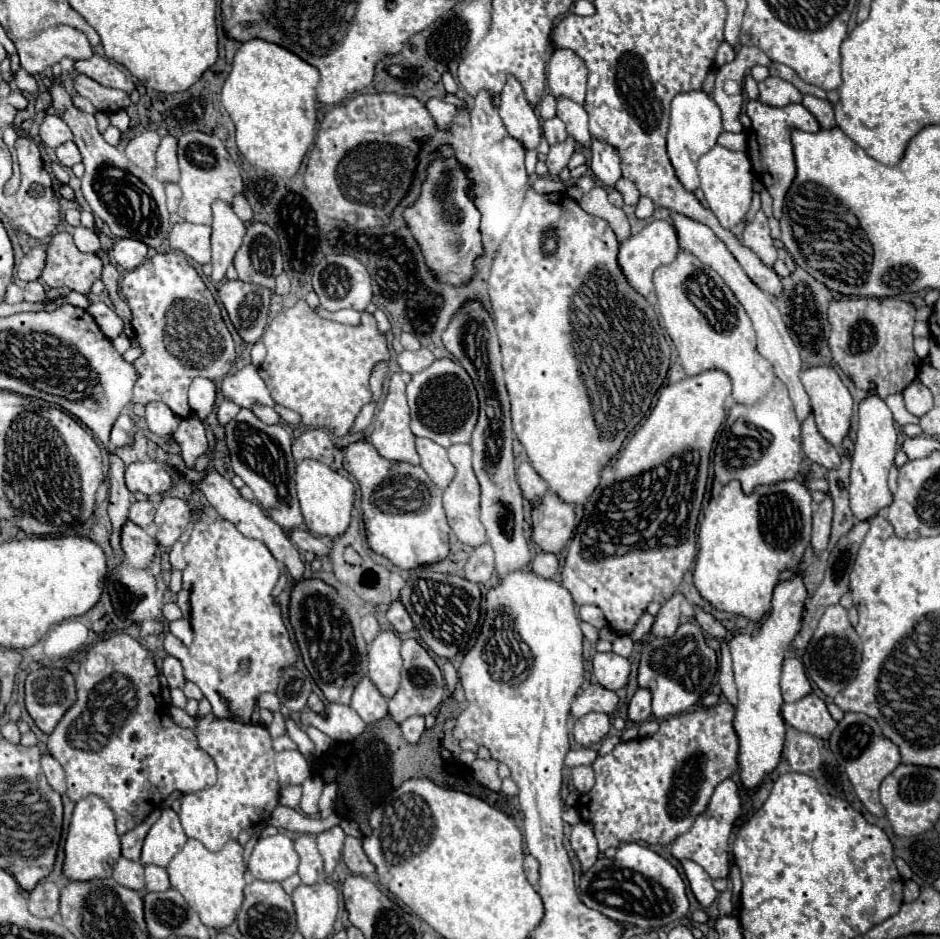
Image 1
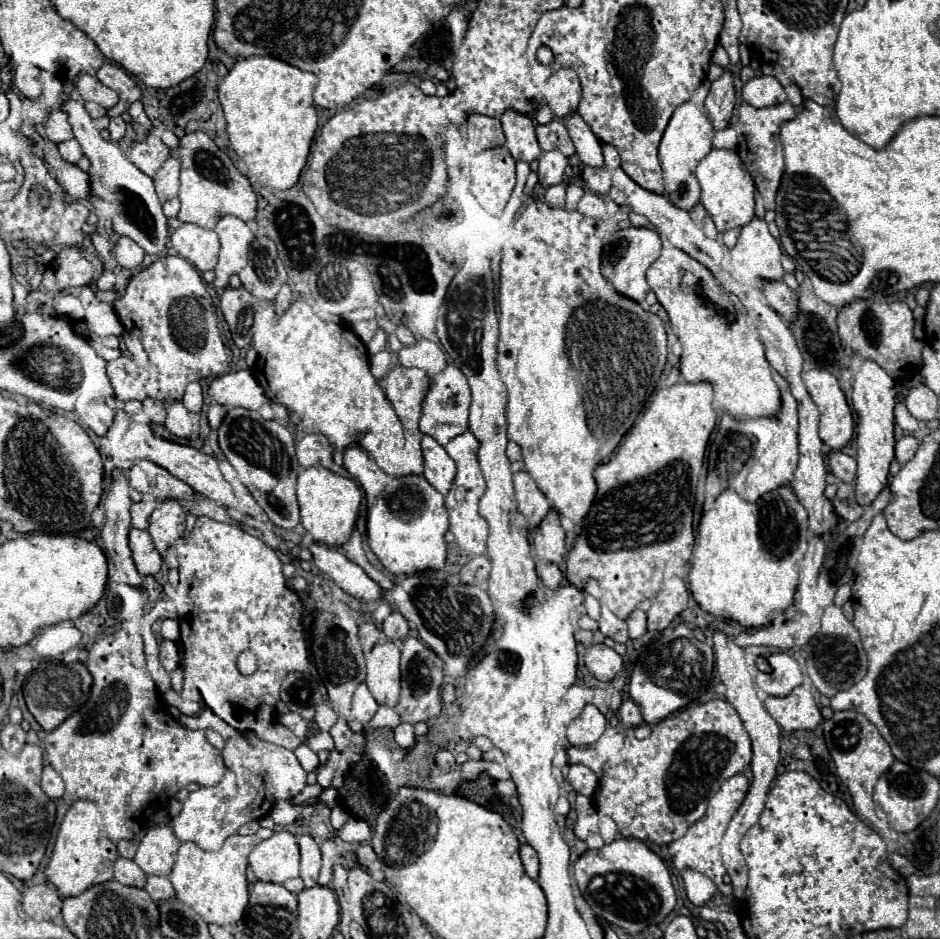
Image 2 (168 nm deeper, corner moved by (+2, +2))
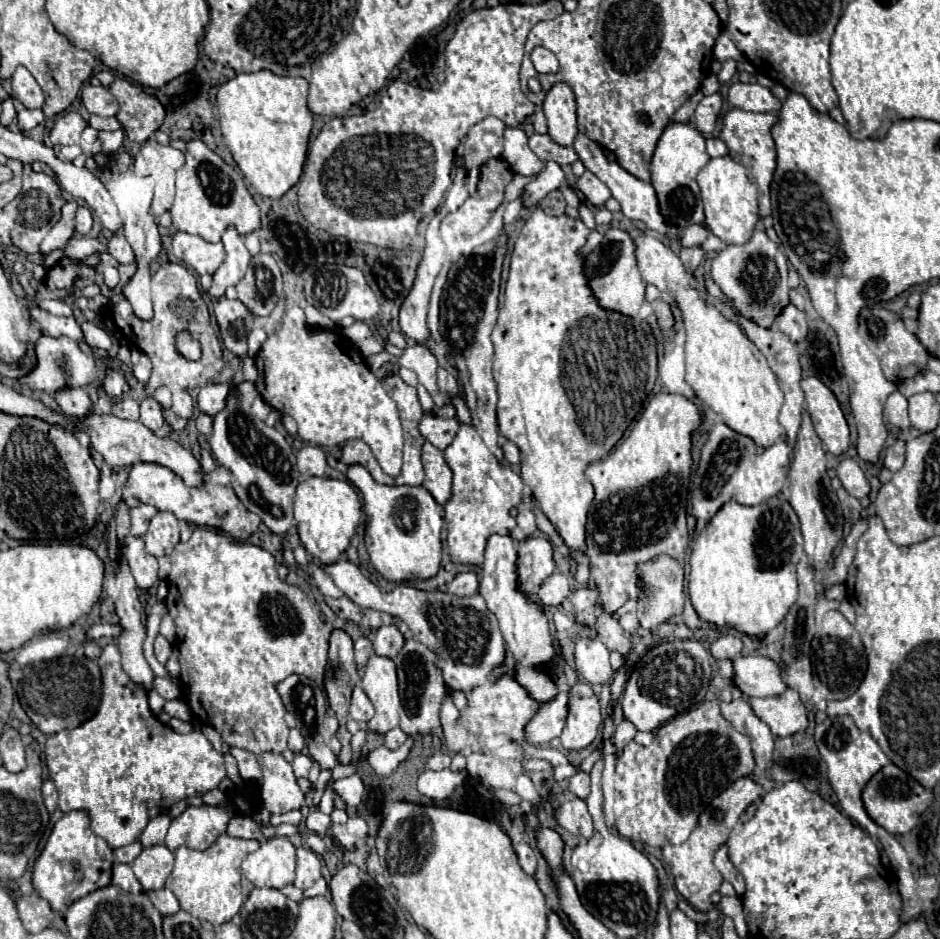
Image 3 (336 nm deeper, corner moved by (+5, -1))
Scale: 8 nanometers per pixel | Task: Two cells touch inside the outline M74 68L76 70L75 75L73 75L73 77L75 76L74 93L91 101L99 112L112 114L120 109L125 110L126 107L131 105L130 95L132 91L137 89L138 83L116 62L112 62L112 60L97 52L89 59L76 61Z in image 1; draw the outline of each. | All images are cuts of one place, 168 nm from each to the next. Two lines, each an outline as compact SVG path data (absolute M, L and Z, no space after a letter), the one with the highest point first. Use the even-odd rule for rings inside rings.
M99 52L89 59L76 61L74 68L76 73L87 75L104 87L125 91L129 96L138 87L135 78L130 76L122 66L112 62Z
M75 73L74 76L74 93L91 101L99 112L112 114L120 109L125 110L132 103L130 96L125 91L104 87L100 83L97 83L97 81L94 81L94 79L87 77L87 75Z

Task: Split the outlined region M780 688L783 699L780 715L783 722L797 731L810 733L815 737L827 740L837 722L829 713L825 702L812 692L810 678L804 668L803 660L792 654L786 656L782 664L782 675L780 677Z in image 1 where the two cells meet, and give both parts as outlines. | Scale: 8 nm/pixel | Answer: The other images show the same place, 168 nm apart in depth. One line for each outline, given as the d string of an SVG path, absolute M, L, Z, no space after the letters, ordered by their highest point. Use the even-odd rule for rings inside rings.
M792 654L786 656L782 664L780 688L784 703L794 703L812 692L810 678L801 658Z
M813 692L794 703L783 702L780 715L788 726L825 740L831 736L838 722L831 717L825 702Z

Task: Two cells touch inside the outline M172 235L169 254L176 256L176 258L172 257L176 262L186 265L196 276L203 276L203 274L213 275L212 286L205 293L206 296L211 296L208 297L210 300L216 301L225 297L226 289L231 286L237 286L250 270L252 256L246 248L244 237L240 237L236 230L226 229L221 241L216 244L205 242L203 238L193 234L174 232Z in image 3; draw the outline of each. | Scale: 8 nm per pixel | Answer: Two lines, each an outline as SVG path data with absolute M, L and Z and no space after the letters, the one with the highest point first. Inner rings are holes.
M226 229L221 242L226 257L213 275L212 286L205 293L206 296L211 296L208 298L213 301L225 297L227 288L237 286L249 272L252 263L252 256L246 248L244 237L240 237L236 230Z
M174 232L169 254L174 260L186 265L196 276L214 275L226 257L222 242L212 244L200 236Z

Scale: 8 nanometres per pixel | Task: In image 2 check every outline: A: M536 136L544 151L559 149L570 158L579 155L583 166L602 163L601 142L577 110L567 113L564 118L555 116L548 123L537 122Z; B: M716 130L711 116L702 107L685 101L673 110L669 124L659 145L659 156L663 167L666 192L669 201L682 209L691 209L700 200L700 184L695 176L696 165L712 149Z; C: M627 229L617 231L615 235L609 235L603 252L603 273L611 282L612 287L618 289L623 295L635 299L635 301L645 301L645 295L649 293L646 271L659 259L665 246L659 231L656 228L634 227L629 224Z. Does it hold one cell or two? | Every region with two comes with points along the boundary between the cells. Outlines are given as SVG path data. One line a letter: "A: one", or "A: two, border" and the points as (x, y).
A: two, border (562, 118), (572, 143), (574, 154)
B: one
C: one

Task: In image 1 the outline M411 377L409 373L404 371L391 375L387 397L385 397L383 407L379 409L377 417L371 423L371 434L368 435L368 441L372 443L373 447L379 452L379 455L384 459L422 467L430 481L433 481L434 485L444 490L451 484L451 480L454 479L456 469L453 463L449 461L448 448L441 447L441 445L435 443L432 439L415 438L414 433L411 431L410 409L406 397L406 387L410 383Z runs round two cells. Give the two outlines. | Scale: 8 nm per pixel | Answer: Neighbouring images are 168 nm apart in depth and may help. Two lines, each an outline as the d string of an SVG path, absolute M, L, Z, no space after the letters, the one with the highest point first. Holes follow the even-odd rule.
M404 371L391 375L387 397L385 397L383 407L379 409L377 417L371 423L371 434L368 435L368 441L384 459L420 466L420 457L416 450L416 438L410 427L410 409L406 397L406 387L410 383L411 377L409 373Z
M416 438L416 450L420 457L420 467L434 485L444 490L456 474L455 466L449 461L448 448L441 447L432 439Z

